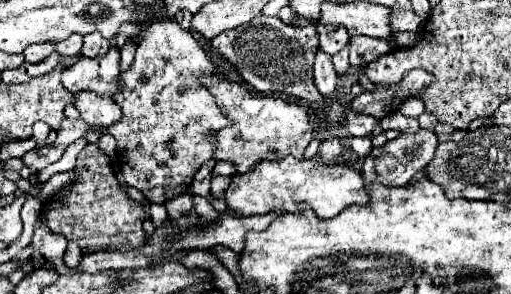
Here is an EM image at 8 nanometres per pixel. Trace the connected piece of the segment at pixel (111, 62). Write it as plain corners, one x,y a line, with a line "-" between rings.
111,48
101,58
81,58
77,64
63,70
63,86
77,94
81,90
93,90
103,96
113,96
119,92
119,50

